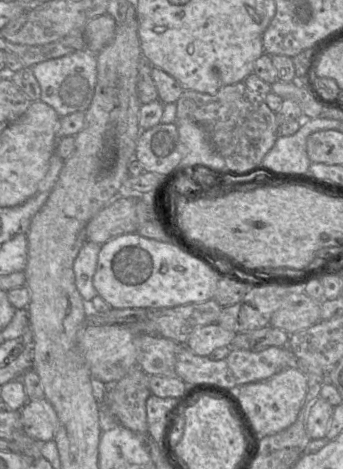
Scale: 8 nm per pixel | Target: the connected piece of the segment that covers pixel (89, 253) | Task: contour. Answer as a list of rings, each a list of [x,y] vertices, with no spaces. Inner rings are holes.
[[[86,241],[80,249],[73,264],[76,287],[85,301],[92,301],[98,295],[93,286],[93,277],[96,272],[100,244]]]

